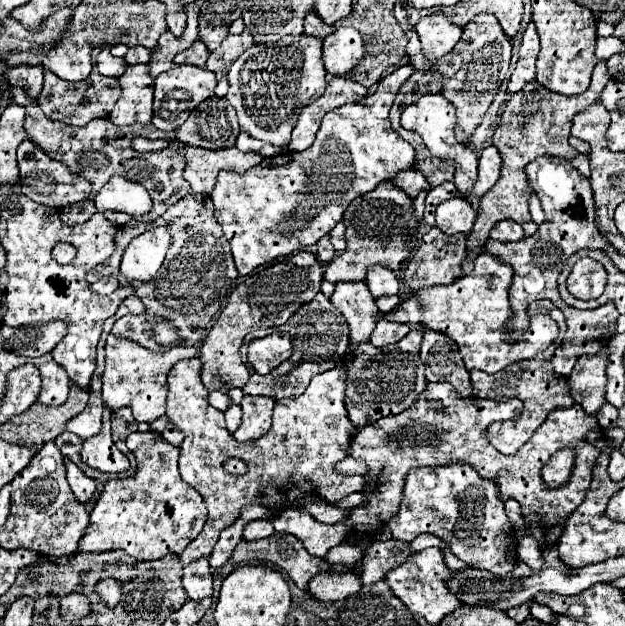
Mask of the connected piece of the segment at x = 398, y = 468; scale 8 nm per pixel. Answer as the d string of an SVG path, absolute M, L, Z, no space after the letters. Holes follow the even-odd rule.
M437 382L429 386L423 396L417 400L417 406L403 410L397 416L385 416L373 424L359 428L357 436L353 436L353 444L349 444L349 456L355 460L363 460L367 464L365 472L365 488L363 496L367 498L363 506L349 510L349 514L337 524L323 524L315 520L311 514L288 508L271 520L276 532L297 536L303 546L309 550L311 556L321 556L329 548L347 542L349 536L357 540L375 540L381 534L381 528L387 524L389 518L397 514L401 504L405 476L411 468L437 468L449 464L471 464L479 476L485 480L497 482L497 490L501 500L517 500L526 520L531 522L531 534L539 540L541 550L551 548L557 544L567 516L581 504L589 484L591 484L591 470L601 454L601 450L587 442L589 432L597 432L603 436L603 430L595 418L595 414L587 414L579 404L571 408L557 408L549 412L545 422L537 428L529 442L525 442L515 456L505 456L491 446L485 436L485 430L495 420L509 420L517 418L523 412L523 402L511 398L507 402L495 400L481 400L481 398L461 398L451 384ZM439 400L443 408L435 408L433 402ZM561 448L571 448L577 452L577 466L571 478L559 490L547 490L545 482L541 480L541 468L549 458L559 452Z

